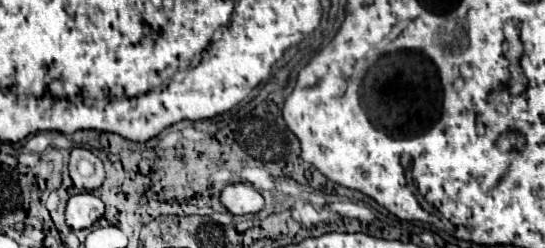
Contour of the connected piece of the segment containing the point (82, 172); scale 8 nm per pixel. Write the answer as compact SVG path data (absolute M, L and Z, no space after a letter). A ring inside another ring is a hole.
M83 147L73 149L69 157L69 175L77 189L95 191L101 187L105 179L103 161L89 149L83 149Z

